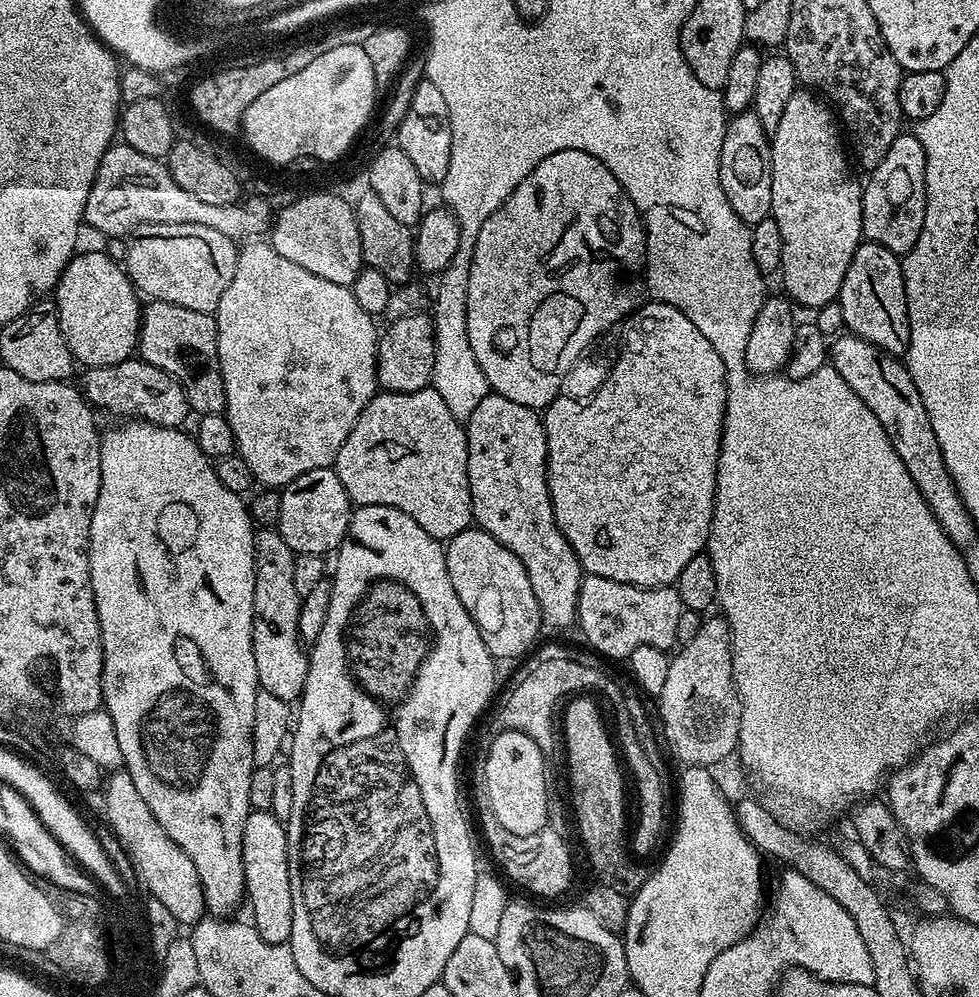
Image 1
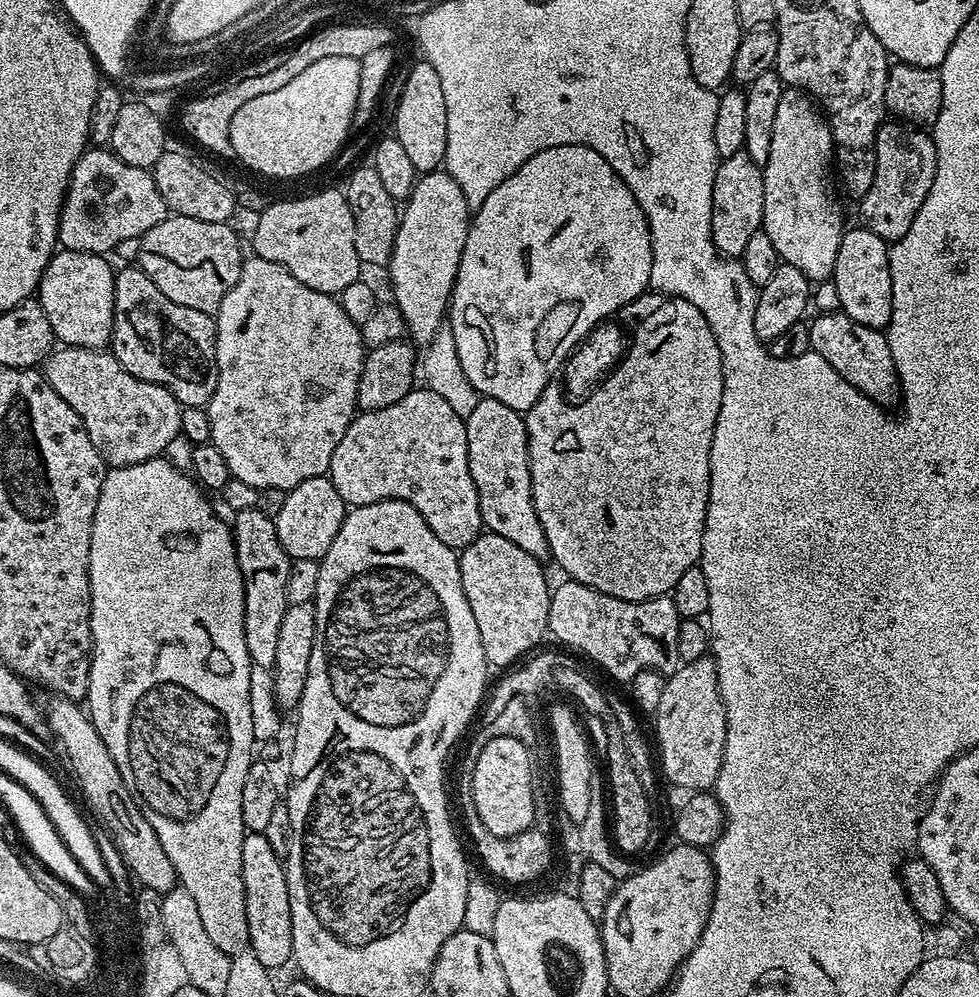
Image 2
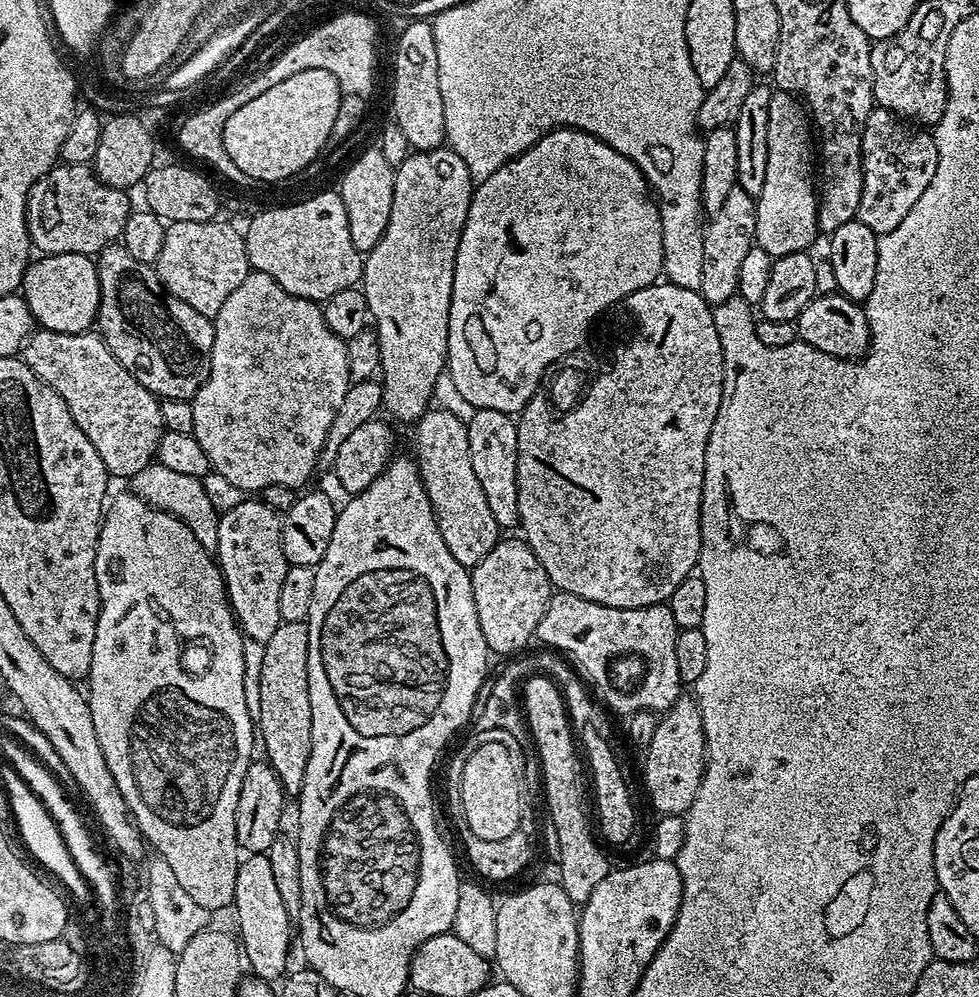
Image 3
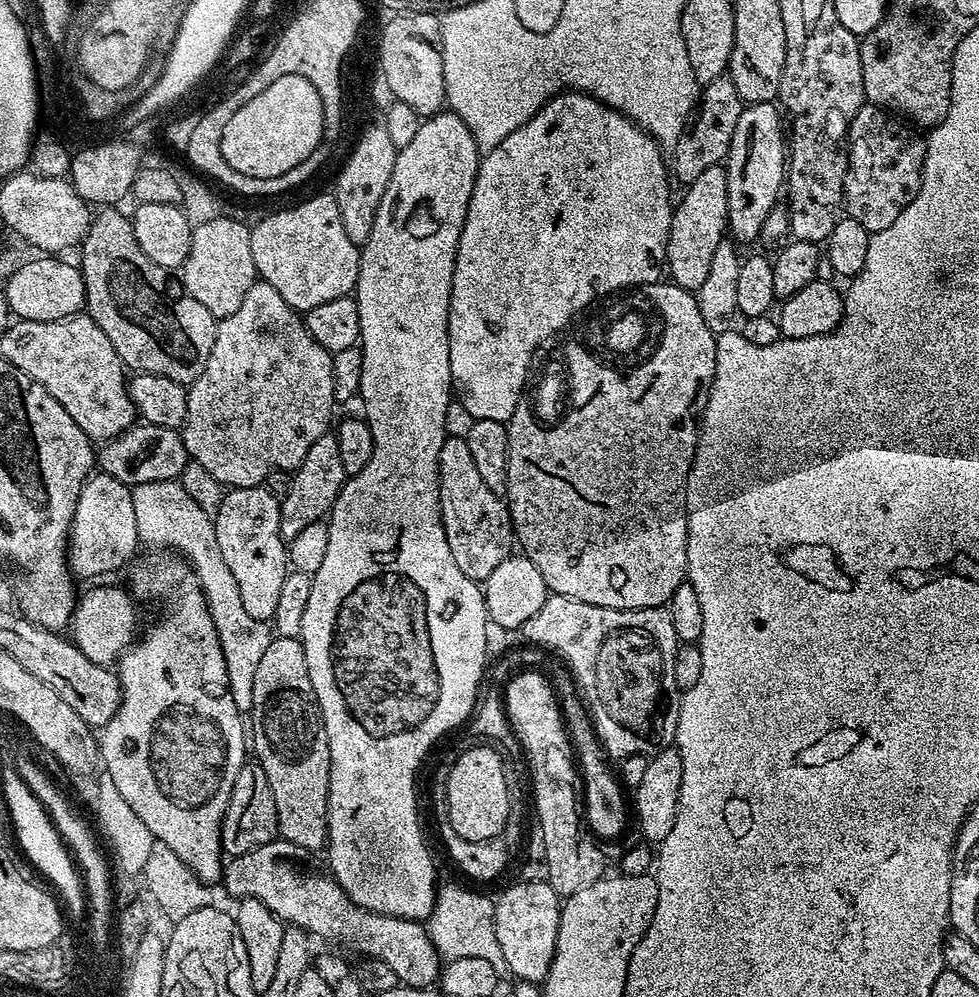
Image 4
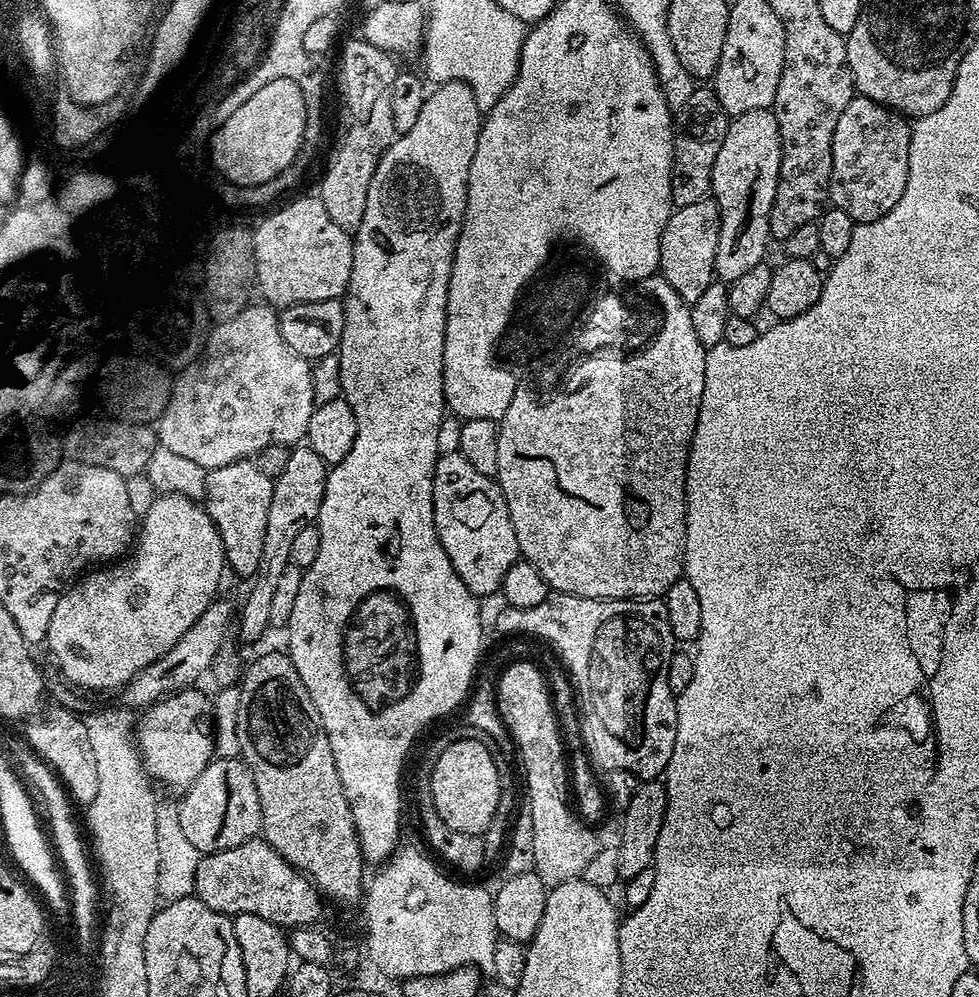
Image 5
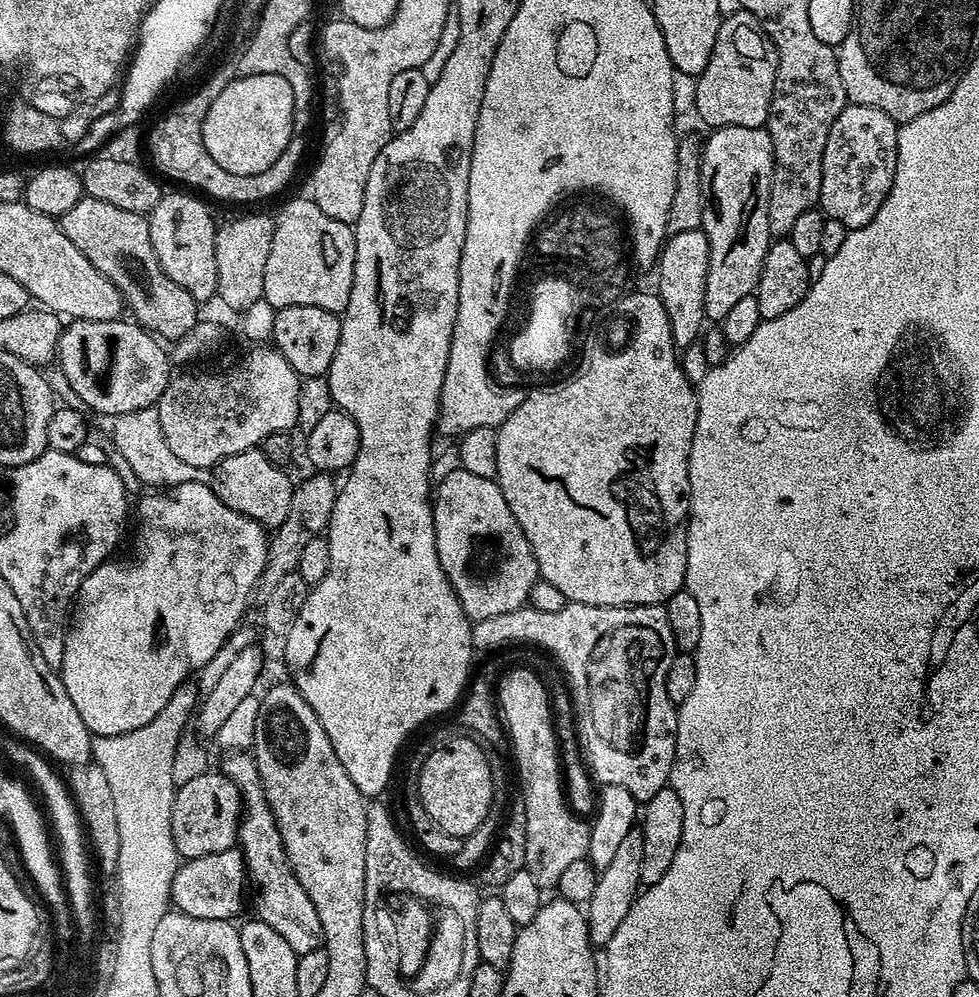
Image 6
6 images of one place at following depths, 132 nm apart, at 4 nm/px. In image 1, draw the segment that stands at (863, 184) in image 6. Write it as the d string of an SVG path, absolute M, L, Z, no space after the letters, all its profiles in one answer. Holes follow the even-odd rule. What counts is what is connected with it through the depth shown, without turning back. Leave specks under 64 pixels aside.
M901 134L886 150L886 158L871 169L872 176L863 185L862 202L863 239L870 244L886 246L895 256L904 257L914 250L918 234L922 234L922 222L926 218L926 170L928 161L916 134Z

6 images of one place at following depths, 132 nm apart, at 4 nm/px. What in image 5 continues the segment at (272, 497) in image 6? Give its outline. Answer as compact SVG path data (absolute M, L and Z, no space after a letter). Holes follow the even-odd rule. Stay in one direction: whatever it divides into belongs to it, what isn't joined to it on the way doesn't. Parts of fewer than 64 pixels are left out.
M252 462L211 473L206 493L206 511L220 532L227 567L231 571L233 568L240 576L255 577L261 571L273 487L273 481L268 480Z

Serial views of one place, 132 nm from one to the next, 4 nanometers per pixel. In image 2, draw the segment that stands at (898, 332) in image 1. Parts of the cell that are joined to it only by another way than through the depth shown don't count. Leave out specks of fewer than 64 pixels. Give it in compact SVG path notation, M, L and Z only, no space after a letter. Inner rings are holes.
M863 226L849 227L842 238L842 246L838 246L838 258L834 262L834 270L830 280L837 286L838 298L840 299L839 311L845 312L850 318L854 318L854 322L862 322L862 326L884 330L887 329L892 317L889 247L889 241L878 238L878 234L874 234Z

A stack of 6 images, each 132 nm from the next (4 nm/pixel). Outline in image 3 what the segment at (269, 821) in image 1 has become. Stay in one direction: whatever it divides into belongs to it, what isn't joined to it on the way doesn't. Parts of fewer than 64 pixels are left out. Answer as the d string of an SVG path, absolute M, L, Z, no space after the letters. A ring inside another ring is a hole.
M248 854L241 859L231 907L236 908L236 924L240 927L238 940L247 967L248 964L252 967L251 975L257 980L279 981L289 971L288 947L294 944L294 920L289 916L286 906L282 906L267 855Z

